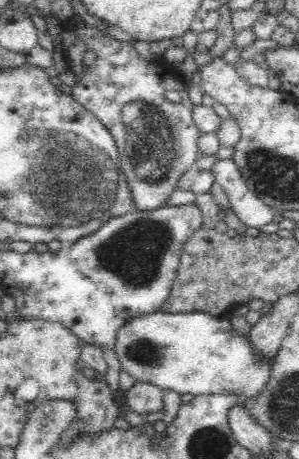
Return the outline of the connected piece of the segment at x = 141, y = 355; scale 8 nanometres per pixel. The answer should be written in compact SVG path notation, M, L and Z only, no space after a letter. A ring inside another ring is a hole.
M160 310L154 313L147 313L146 315L132 318L122 325L115 340L114 351L116 352L117 359L121 363L121 369L124 369L124 371L127 371L132 375L133 379L153 383L156 387L160 387L160 389L163 390L169 389L170 391L176 391L181 396L188 394L191 394L192 396L234 394L236 398L240 398L240 403L248 405L248 403L252 403L255 397L266 387L273 368L274 359L265 359L265 357L261 357L261 355L259 355L253 348L249 335L238 334L234 329L234 326L230 323L230 320L225 316L210 315L209 313L202 311L168 313Z

